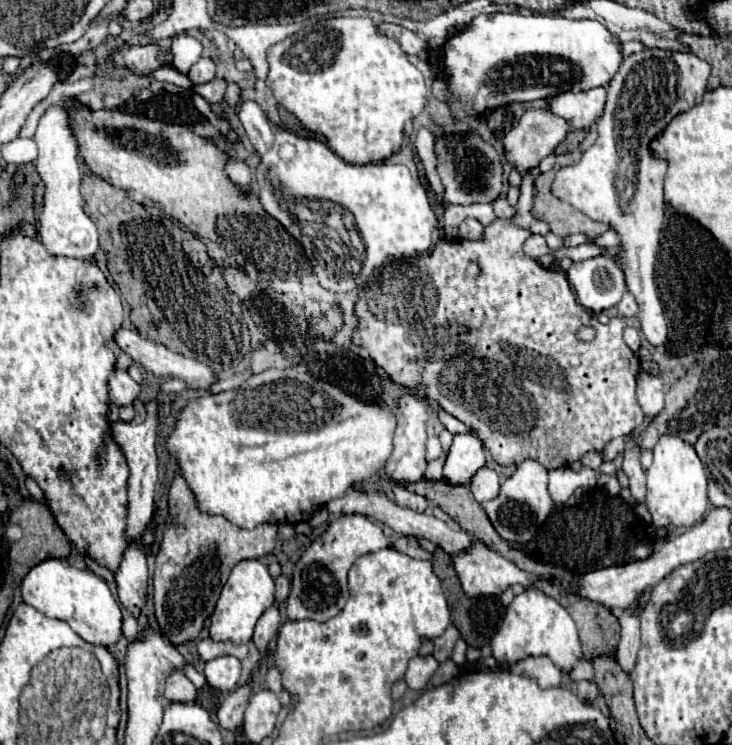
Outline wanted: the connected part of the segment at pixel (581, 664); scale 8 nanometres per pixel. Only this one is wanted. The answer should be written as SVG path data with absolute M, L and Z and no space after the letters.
M585 659L577 661L577 665L575 665L575 667L569 671L569 679L571 679L571 681L593 679L593 675L595 675L595 671L593 671L593 665L591 665L591 661L585 661Z

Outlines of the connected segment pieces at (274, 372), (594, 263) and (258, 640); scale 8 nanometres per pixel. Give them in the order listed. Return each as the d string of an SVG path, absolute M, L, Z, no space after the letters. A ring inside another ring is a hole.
M285 367L285 369L267 369L259 375L253 375L239 389L217 393L217 395L203 395L203 397L191 401L185 409L181 409L177 423L175 423L169 439L165 441L165 445L167 445L169 453L177 459L177 465L179 465L183 477L187 479L191 491L195 493L199 507L203 507L203 511L211 511L215 515L219 513L243 529L253 529L259 523L289 523L289 525L293 525L299 521L309 521L311 515L323 503L327 503L327 499L343 497L347 493L347 487L351 487L351 483L361 485L361 481L371 479L373 475L379 475L387 457L391 455L393 429L395 429L395 415L385 403L375 403L375 405L363 403L363 401L347 395L341 387L331 387L331 383L323 383L321 379L307 375L299 367Z
M593 257L577 261L567 271L569 285L577 301L589 311L605 311L615 307L625 293L623 271L611 257Z
M273 605L271 609L267 609L257 627L255 627L255 633L253 633L253 643L259 651L265 651L277 637L279 633L279 627L281 627L281 615L279 615L279 607Z

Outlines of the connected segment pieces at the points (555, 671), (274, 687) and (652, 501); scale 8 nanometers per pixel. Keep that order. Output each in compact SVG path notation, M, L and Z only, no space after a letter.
M527 657L513 667L513 673L535 679L541 689L559 687L563 679L563 671L549 657Z
M271 667L271 669L267 671L265 681L267 681L267 689L279 693L279 691L281 691L281 669L279 669L279 667Z
M663 435L653 449L655 457L647 475L647 507L657 527L691 527L699 523L707 511L707 475L693 445L679 437Z

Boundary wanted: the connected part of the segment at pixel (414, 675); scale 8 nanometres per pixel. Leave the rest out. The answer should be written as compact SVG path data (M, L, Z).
M417 655L417 657L413 657L413 659L409 661L407 673L405 673L405 683L407 683L411 689L419 691L419 689L423 689L423 687L429 683L429 679L431 679L431 675L435 673L437 667L439 667L439 663L435 661L433 655L427 655L427 657Z

